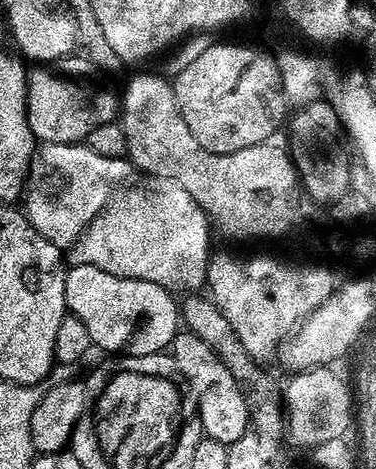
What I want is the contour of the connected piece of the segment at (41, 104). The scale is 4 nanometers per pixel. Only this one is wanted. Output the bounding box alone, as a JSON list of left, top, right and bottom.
[27,53,121,144]

